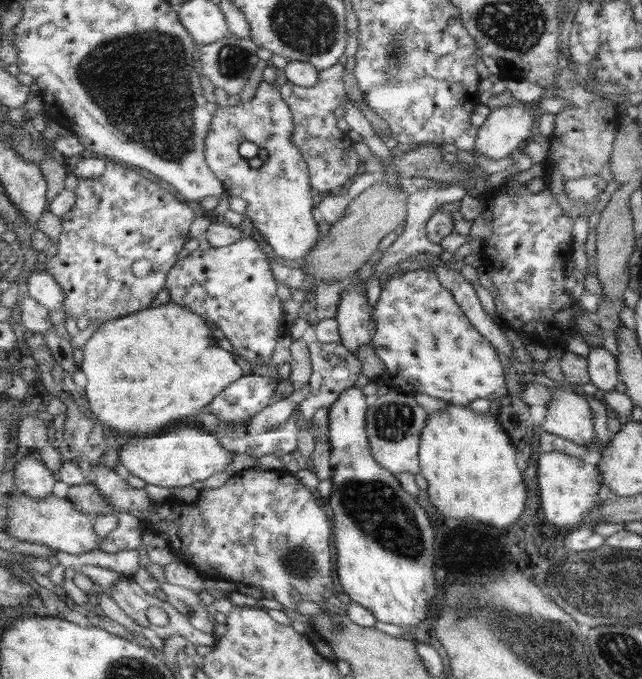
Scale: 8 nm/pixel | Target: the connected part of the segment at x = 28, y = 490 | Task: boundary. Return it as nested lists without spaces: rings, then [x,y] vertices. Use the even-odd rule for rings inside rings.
[[[23,456],[12,461],[11,470],[20,493],[31,498],[47,498],[53,494],[57,478],[42,461],[34,459],[33,456]]]

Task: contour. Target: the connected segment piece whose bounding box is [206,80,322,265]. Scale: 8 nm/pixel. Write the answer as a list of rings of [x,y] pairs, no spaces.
[[[262,80],[249,104],[237,104],[230,100],[222,106],[217,105],[211,126],[206,145],[207,162],[223,181],[228,196],[238,196],[247,202],[247,226],[255,226],[279,257],[303,265],[311,248],[315,248],[322,237],[319,234],[319,217],[313,198],[315,190],[310,183],[309,168],[303,154],[293,144],[294,112],[283,98],[280,83]]]

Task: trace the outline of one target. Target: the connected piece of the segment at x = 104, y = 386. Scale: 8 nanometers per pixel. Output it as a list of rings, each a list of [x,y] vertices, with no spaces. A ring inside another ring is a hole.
[[[173,302],[113,321],[106,320],[83,347],[81,369],[87,378],[86,395],[92,412],[108,428],[127,434],[131,439],[157,436],[171,420],[177,422],[188,416],[198,418],[216,400],[215,396],[245,374],[233,353],[217,346],[209,322]]]

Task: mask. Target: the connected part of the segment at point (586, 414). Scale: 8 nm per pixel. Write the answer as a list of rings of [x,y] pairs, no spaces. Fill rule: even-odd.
[[[550,382],[547,389],[552,402],[547,406],[541,427],[549,434],[571,440],[573,444],[585,447],[595,437],[593,416],[586,400],[573,392],[564,391],[561,386]]]

